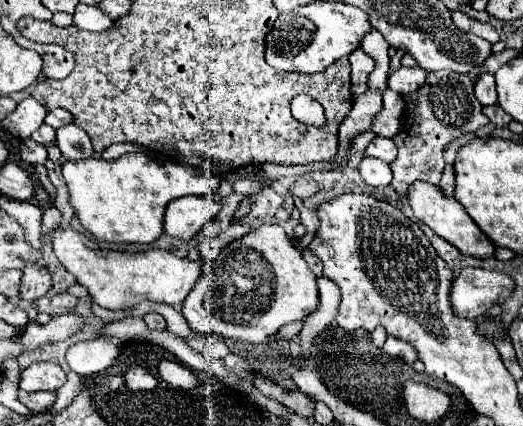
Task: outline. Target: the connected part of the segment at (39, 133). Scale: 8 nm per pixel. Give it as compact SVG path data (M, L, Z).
M41 124L41 126L31 134L31 138L33 138L35 142L39 142L39 144L49 144L49 142L55 140L55 130L53 130L51 126L47 126L47 124Z

